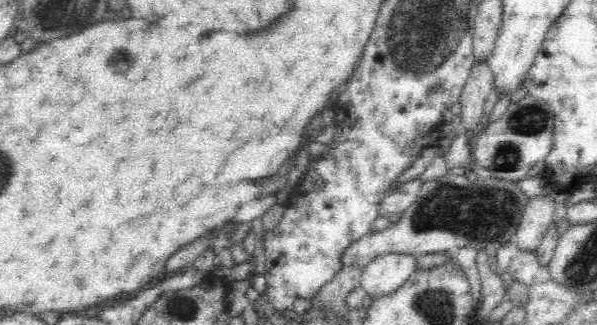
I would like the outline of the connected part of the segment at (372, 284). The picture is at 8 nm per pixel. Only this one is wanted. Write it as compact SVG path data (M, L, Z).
M382 253L365 265L360 286L370 297L394 293L418 268L417 261L408 253Z

